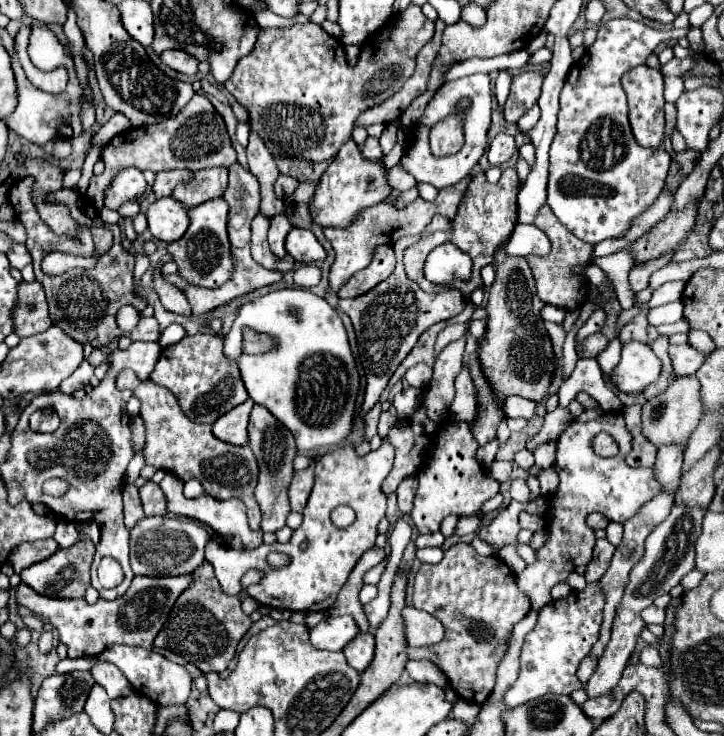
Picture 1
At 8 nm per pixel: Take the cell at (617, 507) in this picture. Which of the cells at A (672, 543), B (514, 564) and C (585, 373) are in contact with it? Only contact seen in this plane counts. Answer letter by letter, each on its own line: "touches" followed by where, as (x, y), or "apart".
A: apart
B: touches (522, 569)
C: touches (613, 410)

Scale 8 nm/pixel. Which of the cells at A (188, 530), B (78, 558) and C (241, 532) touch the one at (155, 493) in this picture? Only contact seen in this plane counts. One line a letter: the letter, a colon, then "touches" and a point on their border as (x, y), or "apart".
A: touches (155, 515)
B: apart
C: touches (165, 497)

